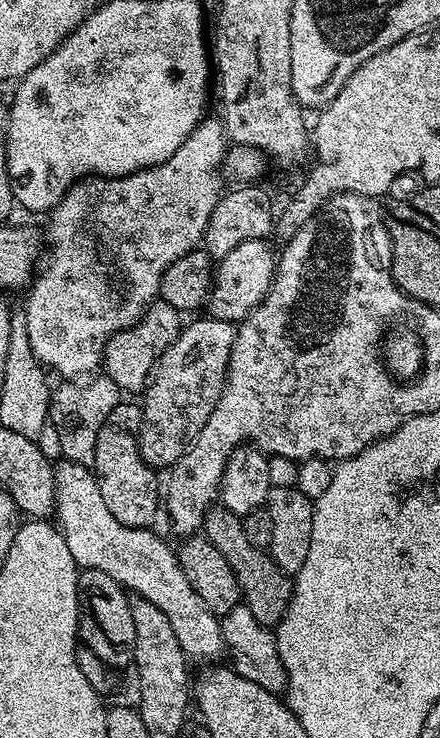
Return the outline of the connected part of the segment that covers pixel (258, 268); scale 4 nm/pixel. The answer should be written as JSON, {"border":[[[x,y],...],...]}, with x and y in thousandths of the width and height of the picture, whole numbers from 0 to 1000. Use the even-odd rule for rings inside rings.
{"border":[[[607,324],[550,328],[523,344],[498,348],[486,363],[482,394],[468,408],[468,423],[480,432],[536,439],[555,434],[605,404],[627,374],[630,343],[618,343]]]}

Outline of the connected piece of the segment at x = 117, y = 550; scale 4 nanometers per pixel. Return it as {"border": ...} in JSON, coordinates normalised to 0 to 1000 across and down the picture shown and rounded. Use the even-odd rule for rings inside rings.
{"border":[[[148,621],[136,626],[125,630],[123,699],[150,740],[159,740],[168,762],[184,771],[232,772],[232,778],[250,778],[250,783],[259,783],[259,789],[275,791],[293,804],[332,816],[350,816],[350,821],[377,832],[405,864],[405,875],[414,875],[430,896],[498,896],[491,893],[514,883],[500,835],[473,824],[468,816],[450,810],[441,794],[432,794],[432,786],[409,766],[402,744],[389,743],[359,722],[345,721],[343,714],[307,715],[268,707],[268,702],[241,691],[216,638],[202,630]]]}

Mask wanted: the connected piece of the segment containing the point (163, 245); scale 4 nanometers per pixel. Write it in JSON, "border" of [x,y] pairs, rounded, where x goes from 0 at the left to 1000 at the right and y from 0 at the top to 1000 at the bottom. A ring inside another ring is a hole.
{"border":[[[466,160],[436,178],[432,187],[423,187],[423,192],[414,192],[414,198],[405,198],[405,203],[395,203],[395,209],[386,209],[386,214],[377,214],[377,220],[352,222],[339,228],[316,228],[291,238],[193,238],[191,243],[170,245],[150,264],[127,275],[125,282],[107,294],[111,298],[109,314],[105,309],[105,346],[98,348],[95,362],[80,370],[77,378],[61,392],[61,396],[66,394],[64,408],[55,412],[55,450],[64,454],[59,466],[102,500],[116,501],[120,499],[132,508],[141,509],[136,512],[191,512],[216,505],[230,497],[236,470],[248,458],[264,450],[302,444],[327,430],[327,421],[364,400],[368,371],[377,371],[384,360],[405,355],[405,350],[439,340],[461,327],[473,297],[482,293],[486,279],[500,272],[514,255],[505,229],[509,228],[509,213],[520,199],[523,191],[511,180],[507,167],[498,161]]]}

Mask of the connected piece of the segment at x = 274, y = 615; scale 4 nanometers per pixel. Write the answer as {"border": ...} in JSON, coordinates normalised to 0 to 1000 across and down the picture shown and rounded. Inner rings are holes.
{"border":[[[484,686],[466,694],[459,724],[491,741],[495,751],[523,762],[523,772],[532,772],[532,783],[541,783],[550,816],[568,832],[577,832],[577,837],[598,846],[634,846],[655,825],[655,812],[664,809],[666,782],[639,772],[602,744],[568,734],[559,729],[548,701],[505,686]]]}

